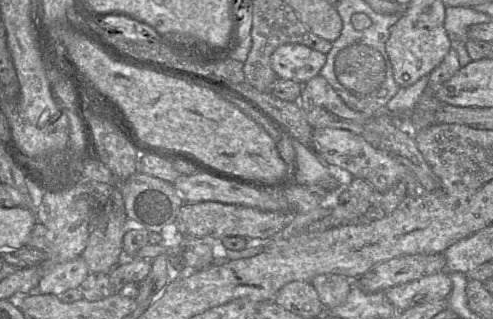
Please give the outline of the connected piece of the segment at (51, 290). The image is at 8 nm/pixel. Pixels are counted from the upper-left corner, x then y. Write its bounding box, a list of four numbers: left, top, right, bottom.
[39,256,88,297]

